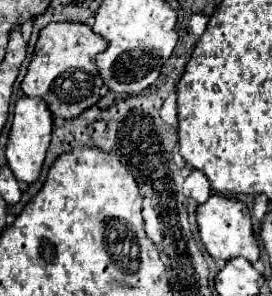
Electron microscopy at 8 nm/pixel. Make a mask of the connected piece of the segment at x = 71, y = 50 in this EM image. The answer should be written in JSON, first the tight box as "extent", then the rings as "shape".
{"extent":[21,22,107,118],"shape":[[[51,22],[39,32],[27,74],[21,88],[27,96],[43,98],[53,116],[75,118],[83,110],[91,108],[99,100],[103,80],[95,66],[95,56],[107,48],[107,42],[99,38],[89,24],[81,22]]]}

